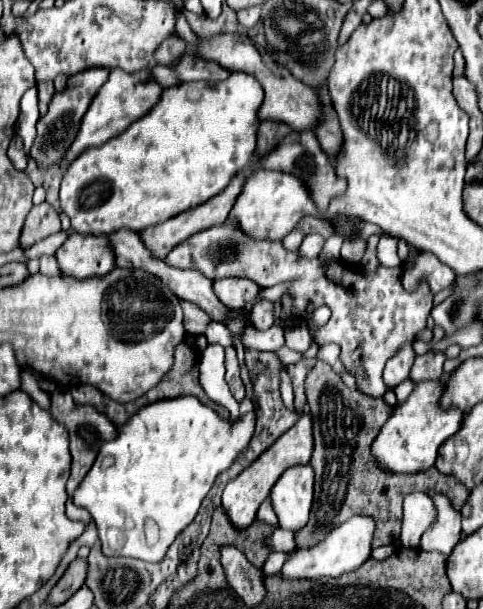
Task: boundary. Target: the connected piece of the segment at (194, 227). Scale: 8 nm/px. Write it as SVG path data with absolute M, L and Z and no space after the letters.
M238 172L234 176L234 180L230 182L230 186L226 188L226 192L220 192L218 196L214 196L214 200L208 200L206 204L200 204L198 208L192 208L190 212L182 212L182 216L174 216L174 220L166 220L166 224L158 224L154 228L144 228L142 232L138 232L138 236L142 238L144 246L152 252L154 258L164 258L174 246L178 246L182 240L194 236L194 232L202 232L206 228L212 228L214 224L222 224L236 200L236 196L240 194L244 184L244 172Z

